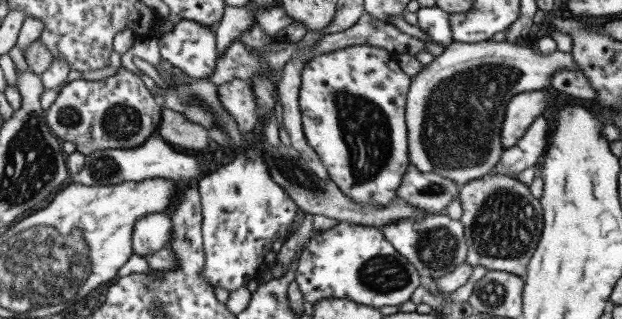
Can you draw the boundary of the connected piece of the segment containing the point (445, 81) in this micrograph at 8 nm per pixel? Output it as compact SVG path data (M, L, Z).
M491 39L477 43L452 40L444 50L417 75L410 79L404 107L407 149L410 164L420 172L433 172L452 179L458 185L485 175L499 161L504 150L500 142L500 129L506 103L515 95L537 91L550 85L551 76L562 69L576 69L570 52L555 50L543 55L527 46L511 42L493 42Z

